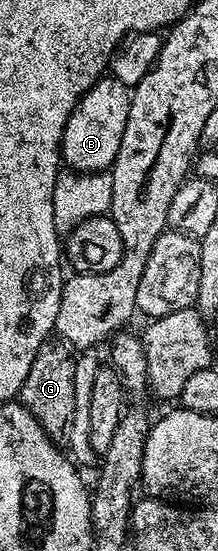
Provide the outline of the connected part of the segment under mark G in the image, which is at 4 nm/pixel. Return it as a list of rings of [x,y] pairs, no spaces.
[[[46,343],[35,355],[27,379],[19,394],[20,404],[24,405],[31,415],[43,427],[43,431],[59,447],[68,446],[71,439],[71,427],[75,427],[75,367],[77,366],[70,346],[64,343]]]

